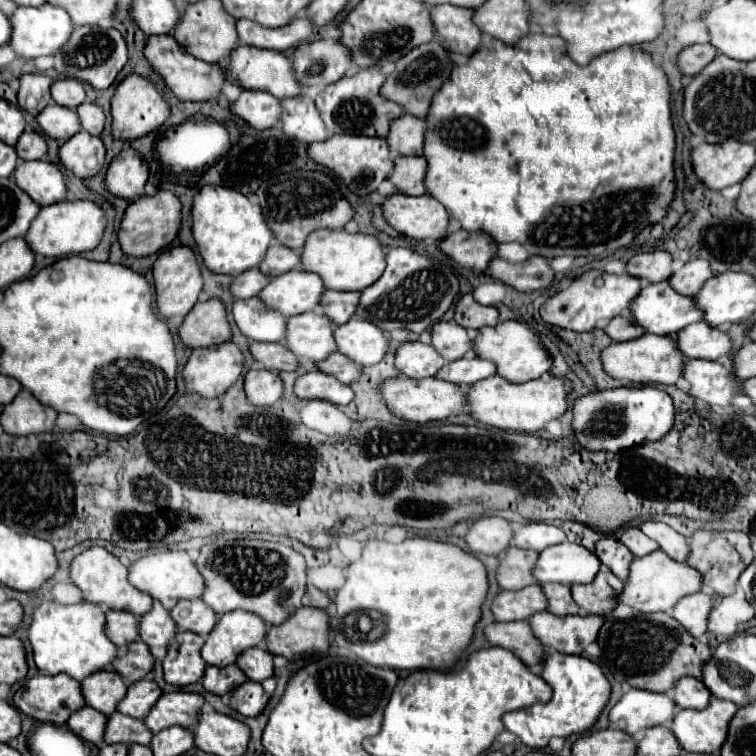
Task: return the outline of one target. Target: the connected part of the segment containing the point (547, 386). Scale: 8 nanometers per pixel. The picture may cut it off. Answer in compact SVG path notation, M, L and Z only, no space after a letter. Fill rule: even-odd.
M492 375L482 381L476 381L466 391L466 405L468 405L468 413L480 423L500 427L500 429L536 433L548 421L560 417L566 411L568 391L570 391L570 383L566 379L540 377L516 385L516 383L508 383L498 375Z

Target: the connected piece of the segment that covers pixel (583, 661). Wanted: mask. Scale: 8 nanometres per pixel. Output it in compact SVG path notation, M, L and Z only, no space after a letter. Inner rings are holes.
M548 653L544 659L542 677L552 687L554 695L548 703L536 703L526 709L518 709L504 715L504 727L518 735L524 745L532 749L544 749L552 737L570 737L572 733L588 731L600 717L610 699L610 683L602 669L582 655Z

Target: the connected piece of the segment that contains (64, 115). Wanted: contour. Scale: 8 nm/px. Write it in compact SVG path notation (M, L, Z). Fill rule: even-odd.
M56 103L48 105L38 117L36 117L40 129L52 137L52 139L58 139L60 143L64 143L68 137L76 135L80 131L80 121L78 121L78 115L72 111L72 109L66 109L66 107L60 107Z

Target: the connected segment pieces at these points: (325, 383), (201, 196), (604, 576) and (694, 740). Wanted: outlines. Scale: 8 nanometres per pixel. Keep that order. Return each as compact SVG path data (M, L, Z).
M320 371L300 375L294 383L294 393L298 399L324 399L334 405L348 405L354 397L348 385Z
M204 185L194 195L192 237L208 271L238 275L250 267L258 267L258 263L266 255L268 245L274 239L260 211L260 205L250 203L250 199L242 193L220 185Z
M602 567L592 583L572 585L572 597L586 613L610 617L618 607L618 593L622 589L624 583L608 567Z
M712 697L710 705L702 711L682 709L672 721L672 731L688 753L718 753L726 741L730 717L738 707L730 701Z

